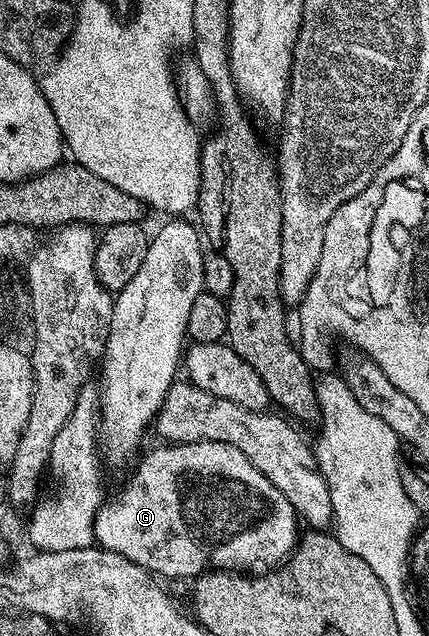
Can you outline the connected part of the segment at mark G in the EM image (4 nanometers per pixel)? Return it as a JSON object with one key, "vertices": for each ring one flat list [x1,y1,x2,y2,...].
{"vertices":[[206,439,201,440,200,443,178,443,176,445,160,446,155,448,154,451,147,452,145,456,142,454,136,460,136,463,138,462,137,468,130,473,129,480,126,481,125,488,118,493,117,499,111,500,110,503,109,500,102,502,100,509,97,510,93,537,100,546,107,551,119,553,127,561,139,565,143,570,152,573,154,576,162,577,161,575,166,575,169,579,190,578,189,580,192,580,194,577,204,575,206,571,214,569,249,569,245,567,269,569,282,561,288,560,299,543,299,530,297,531,299,516,297,510,293,508,291,501,287,501,287,497,283,497,283,493,279,493,279,489,275,489,275,485,271,485,271,481,267,481,267,477,263,477,263,473,259,473,259,469,250,459,243,457,243,453,239,453,239,449,235,449,226,443,216,443]]}

